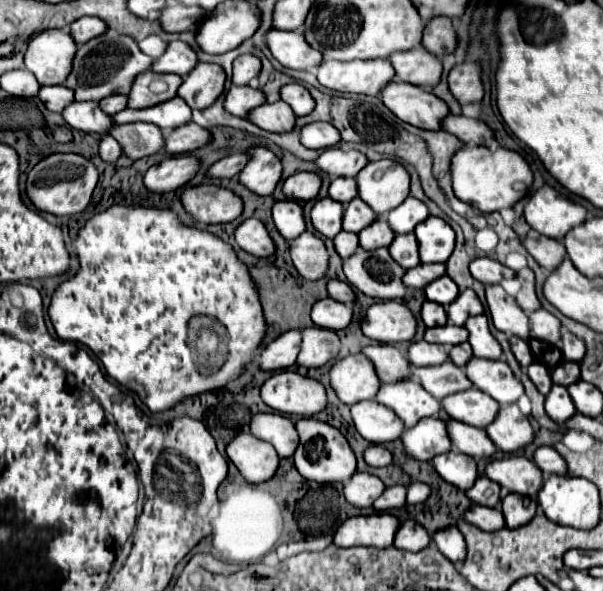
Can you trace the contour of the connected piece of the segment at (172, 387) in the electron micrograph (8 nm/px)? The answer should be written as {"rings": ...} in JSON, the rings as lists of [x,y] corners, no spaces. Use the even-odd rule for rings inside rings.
{"rings":[[[113,205],[87,221],[79,231],[75,249],[81,269],[55,291],[49,305],[51,323],[59,339],[87,345],[103,363],[107,375],[135,391],[151,413],[165,411],[189,395],[217,389],[233,381],[245,363],[249,363],[265,335],[263,311],[255,285],[247,267],[235,257],[231,245],[207,231],[181,225],[177,215],[169,209]],[[187,345],[191,345],[191,349],[203,345],[199,357],[195,357],[199,365],[193,363]]]}

